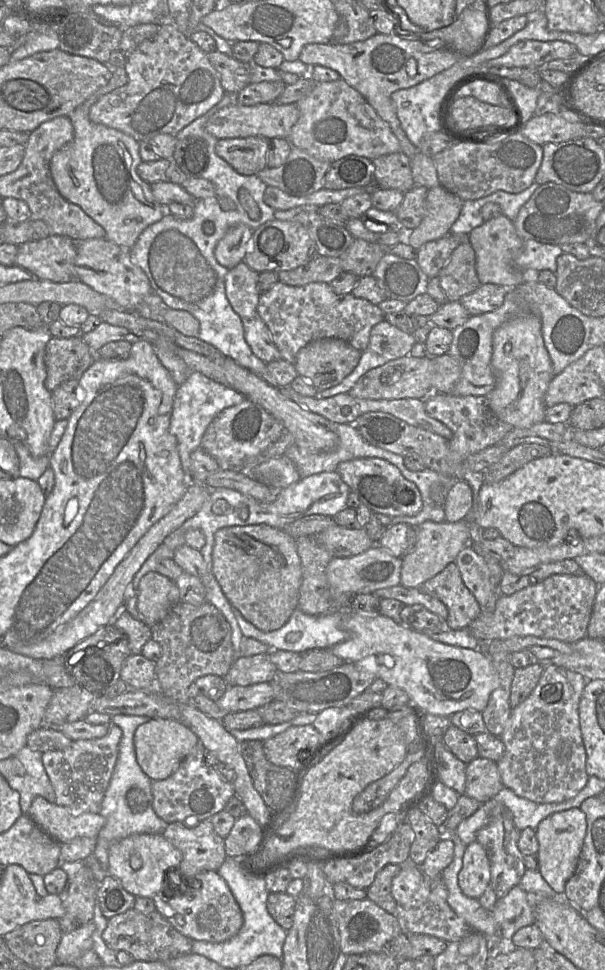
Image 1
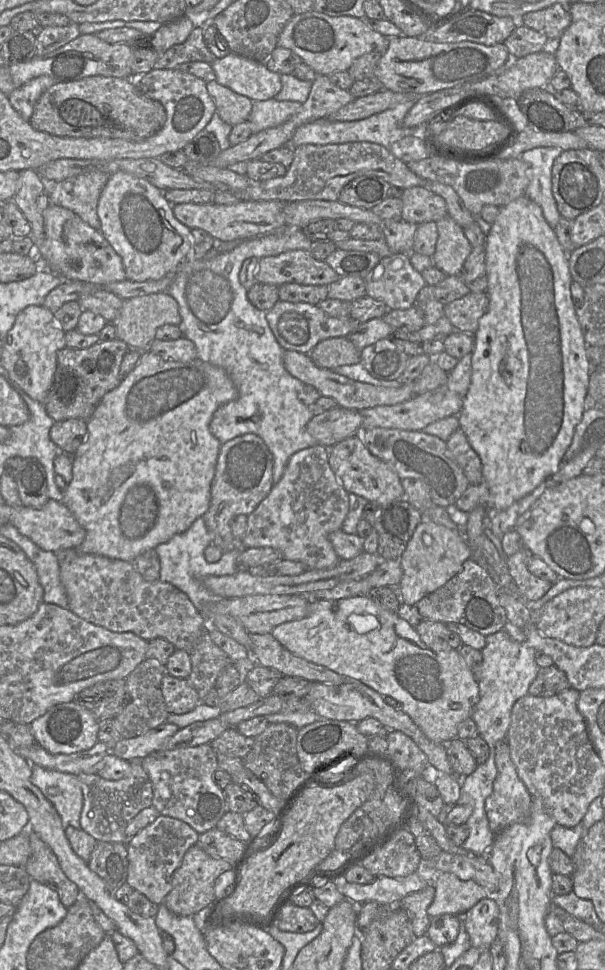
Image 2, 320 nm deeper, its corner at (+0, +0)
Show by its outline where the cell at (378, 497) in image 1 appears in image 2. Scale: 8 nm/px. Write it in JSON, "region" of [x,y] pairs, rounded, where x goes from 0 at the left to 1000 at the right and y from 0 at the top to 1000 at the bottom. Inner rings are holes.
{"region":[[[595,448],[572,452],[549,460],[544,463],[544,479],[575,509],[600,512],[628,523],[669,513],[664,494],[643,478],[610,466]]]}

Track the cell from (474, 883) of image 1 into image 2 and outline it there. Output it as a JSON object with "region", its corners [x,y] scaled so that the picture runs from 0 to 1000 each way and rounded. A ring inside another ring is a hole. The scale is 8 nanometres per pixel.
{"region":[[[803,925],[767,941],[770,961],[780,976],[810,977],[823,966],[825,936],[820,929]]]}

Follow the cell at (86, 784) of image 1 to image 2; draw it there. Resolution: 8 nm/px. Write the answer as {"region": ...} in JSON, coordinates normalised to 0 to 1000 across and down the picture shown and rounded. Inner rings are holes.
{"region":[[[235,785],[212,786],[215,786],[215,796],[198,804],[175,804],[160,798],[131,798],[127,800],[137,816],[134,855],[162,868],[192,868],[210,871],[217,864],[208,862],[208,853],[230,837],[251,831],[253,812],[246,800],[235,790]]]}

